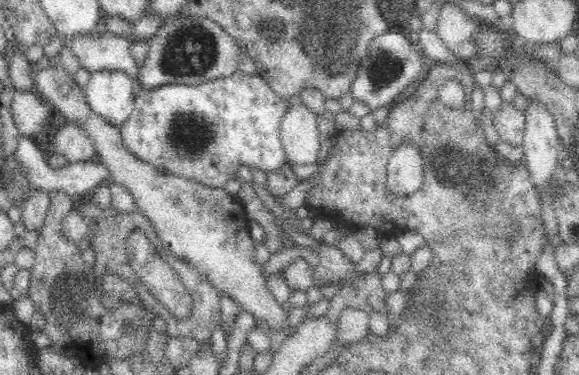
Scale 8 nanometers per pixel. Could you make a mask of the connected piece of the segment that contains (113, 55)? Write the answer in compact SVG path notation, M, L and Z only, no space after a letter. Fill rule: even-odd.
M95 30L56 36L60 36L61 49L68 49L82 69L90 73L110 68L123 69L130 76L138 77L125 37Z

